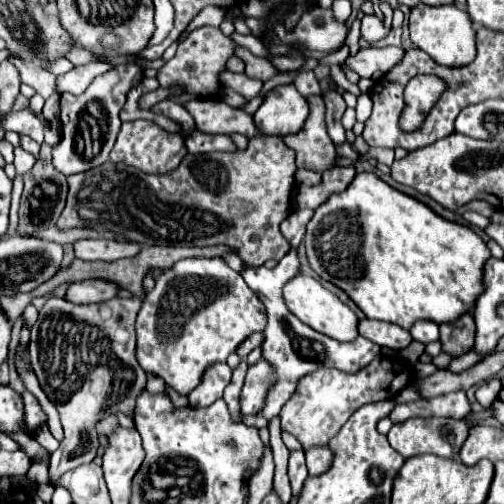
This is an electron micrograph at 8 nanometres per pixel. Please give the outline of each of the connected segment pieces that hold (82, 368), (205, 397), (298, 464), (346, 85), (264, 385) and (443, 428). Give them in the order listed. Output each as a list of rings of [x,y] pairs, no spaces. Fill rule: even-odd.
[[[49,296],[47,298],[47,302],[45,302],[45,306],[41,308],[41,312],[39,312],[39,318],[37,318],[37,322],[33,324],[33,328],[31,328],[31,362],[33,362],[33,370],[35,370],[35,374],[37,374],[37,378],[39,378],[39,382],[41,382],[41,388],[43,388],[43,392],[53,400],[53,404],[57,406],[57,410],[59,410],[59,416],[61,416],[61,426],[63,426],[63,430],[65,430],[65,438],[63,438],[63,442],[61,442],[61,446],[53,452],[53,456],[51,456],[51,466],[49,466],[49,484],[55,484],[67,470],[73,470],[73,468],[77,468],[79,464],[87,464],[87,462],[93,462],[93,458],[95,458],[95,454],[97,454],[97,432],[95,432],[95,422],[97,420],[101,420],[103,416],[105,416],[105,410],[125,410],[125,414],[129,416],[129,418],[133,418],[133,408],[135,408],[135,398],[137,398],[137,394],[139,394],[139,390],[141,390],[141,386],[145,386],[145,372],[143,372],[143,368],[139,366],[139,362],[137,362],[137,334],[135,334],[135,318],[137,318],[137,312],[139,312],[139,308],[141,308],[141,300],[137,298],[137,296],[117,296],[117,298],[113,298],[113,300],[107,300],[107,302],[97,302],[97,304],[73,304],[73,302],[69,302],[69,300],[65,300],[65,298],[55,298],[55,296]],[[109,358],[117,358],[121,364],[123,364],[123,368],[121,368],[121,386],[117,384],[117,380],[119,380],[119,376],[111,370],[111,368],[107,368],[109,364]]]
[[[225,362],[211,364],[205,370],[199,386],[189,392],[189,404],[191,406],[209,406],[209,404],[213,404],[217,398],[223,396],[223,390],[229,384],[229,378],[231,378],[231,368]]]
[[[291,450],[289,456],[289,480],[291,480],[291,488],[293,494],[301,492],[301,486],[307,478],[307,466],[305,466],[305,452],[303,450]]]
[[[333,65],[330,67],[330,75],[337,86],[340,86],[343,90],[349,90],[349,92],[351,92],[351,94],[355,94],[355,96],[361,96],[359,86],[355,86],[355,84],[352,84],[347,80],[339,65]]]
[[[263,360],[249,366],[239,400],[241,412],[245,416],[261,410],[261,402],[265,402],[265,390],[269,388],[269,382],[273,382],[273,370],[269,370],[269,366],[265,366]]]
[[[415,416],[415,418],[409,418],[405,422],[393,424],[387,438],[389,438],[391,448],[397,450],[403,458],[411,458],[417,454],[435,454],[441,458],[455,458],[457,450],[461,448],[461,444],[467,438],[467,430],[469,430],[469,426],[463,420],[437,418],[437,416],[431,416],[431,418]]]

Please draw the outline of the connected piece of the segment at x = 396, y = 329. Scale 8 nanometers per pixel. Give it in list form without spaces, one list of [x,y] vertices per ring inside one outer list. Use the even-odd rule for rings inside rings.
[[[371,318],[359,320],[359,334],[373,340],[379,346],[389,346],[389,348],[395,348],[395,350],[407,348],[413,340],[409,330],[405,330],[397,324],[391,324],[391,322],[371,320]]]

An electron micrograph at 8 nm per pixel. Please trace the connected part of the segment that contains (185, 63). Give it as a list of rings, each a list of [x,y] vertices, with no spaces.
[[[201,26],[189,34],[185,42],[179,44],[177,54],[163,64],[163,68],[157,72],[157,80],[163,88],[179,86],[187,94],[195,94],[199,98],[221,98],[221,80],[219,74],[227,70],[227,60],[235,56],[237,44],[227,38],[219,28],[215,26]]]

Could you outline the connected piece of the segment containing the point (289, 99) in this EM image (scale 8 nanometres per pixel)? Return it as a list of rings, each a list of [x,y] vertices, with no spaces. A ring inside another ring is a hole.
[[[287,84],[277,86],[265,94],[263,104],[253,114],[253,120],[261,134],[287,136],[297,134],[297,130],[301,130],[307,120],[307,114],[307,100],[295,90],[293,84]]]

